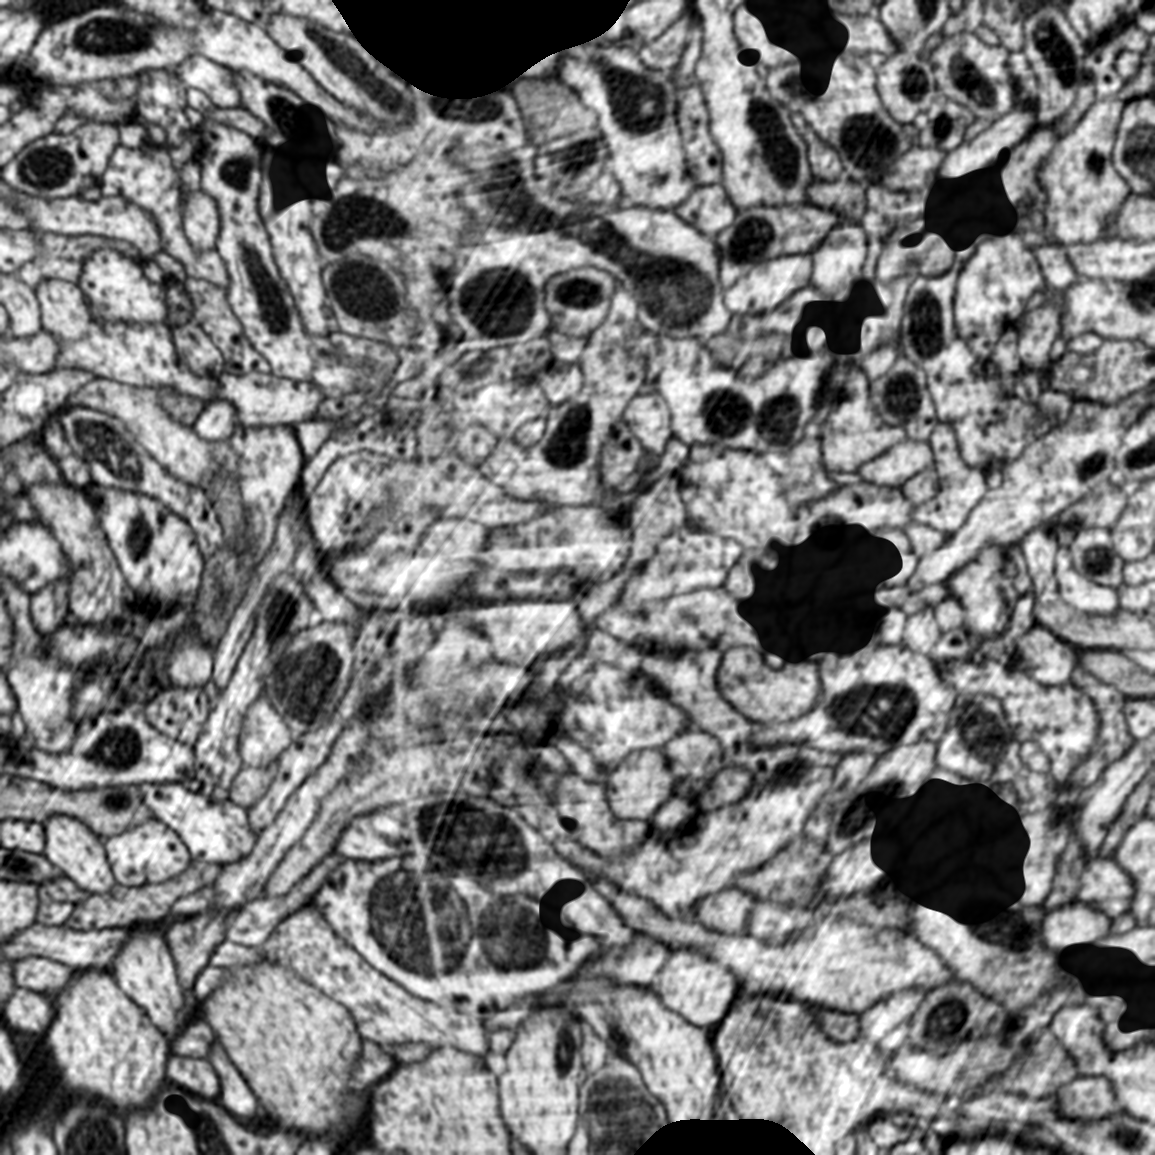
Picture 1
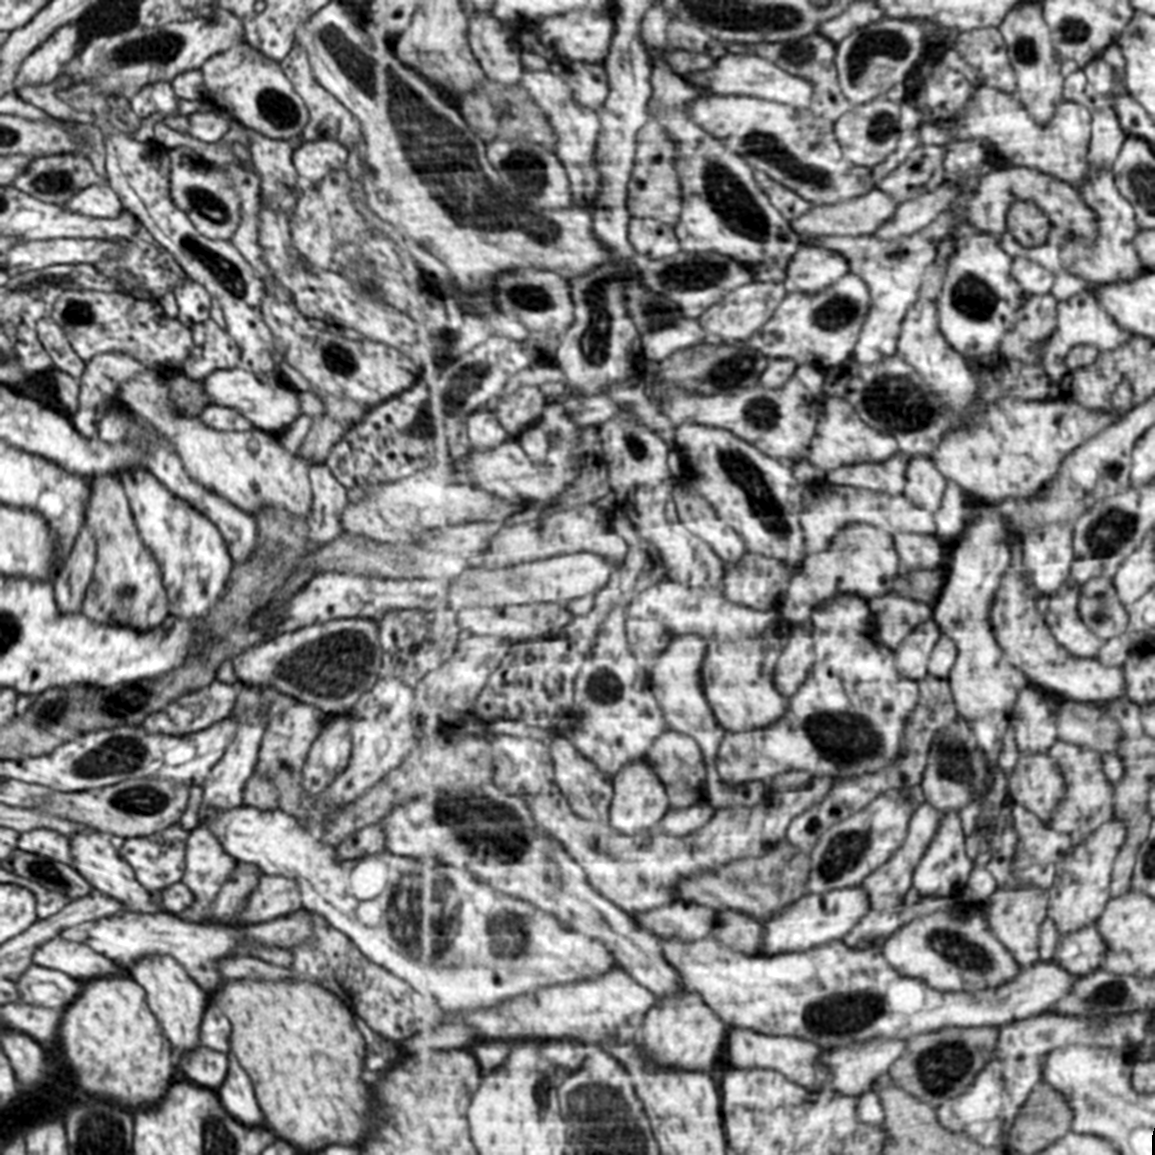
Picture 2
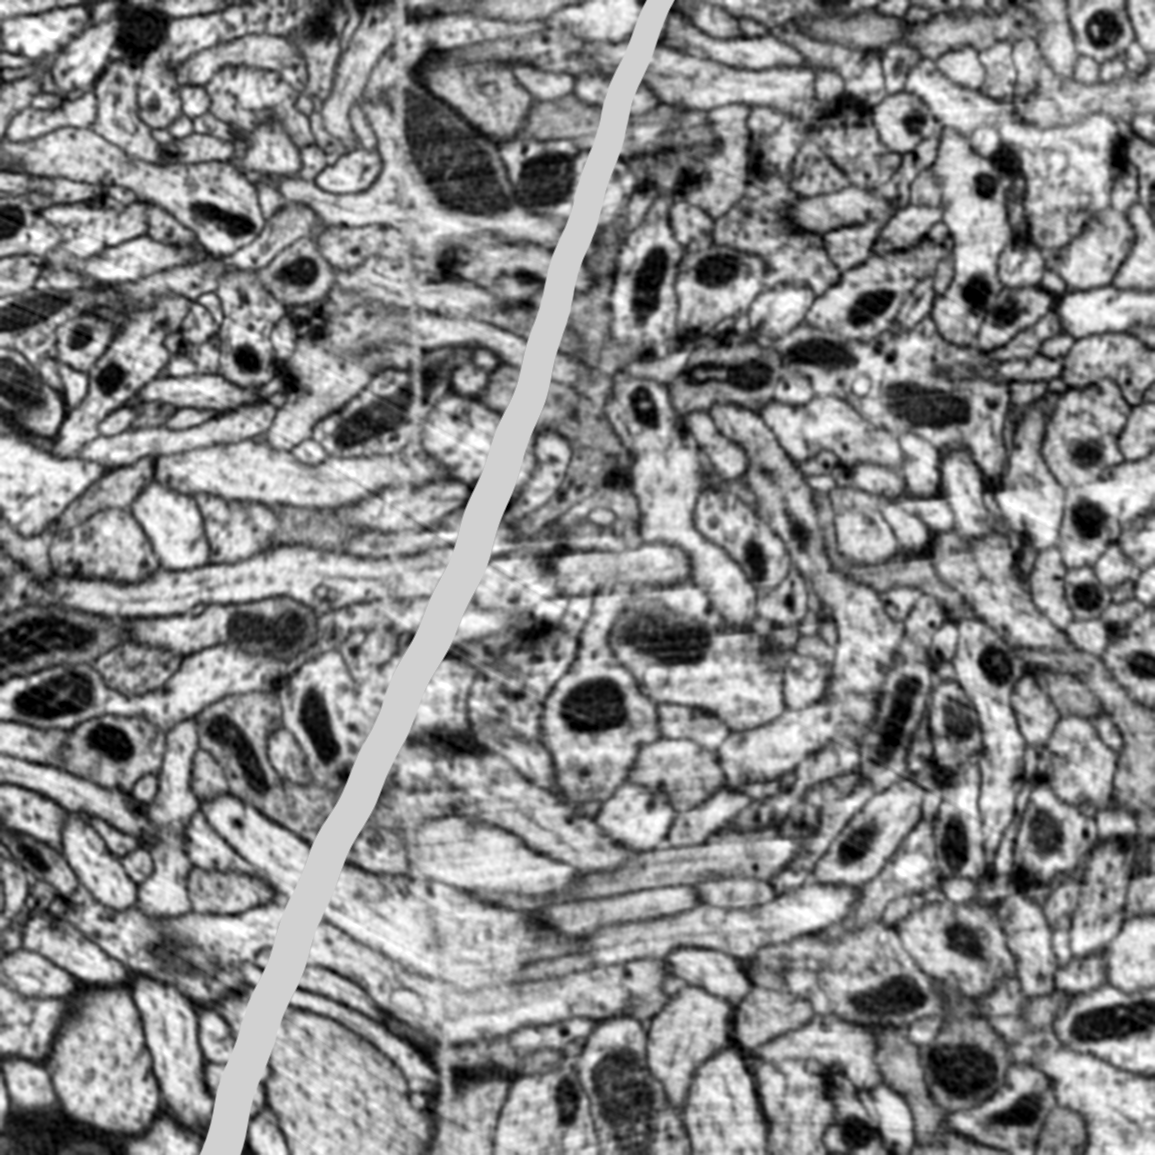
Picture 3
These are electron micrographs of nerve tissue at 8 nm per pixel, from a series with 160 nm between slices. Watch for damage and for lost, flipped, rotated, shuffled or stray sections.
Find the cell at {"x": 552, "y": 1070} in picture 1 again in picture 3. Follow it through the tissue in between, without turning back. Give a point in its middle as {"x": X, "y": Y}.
{"x": 548, "y": 1152}

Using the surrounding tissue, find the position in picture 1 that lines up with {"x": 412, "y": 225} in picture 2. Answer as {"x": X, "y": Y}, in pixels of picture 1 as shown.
{"x": 439, "y": 242}

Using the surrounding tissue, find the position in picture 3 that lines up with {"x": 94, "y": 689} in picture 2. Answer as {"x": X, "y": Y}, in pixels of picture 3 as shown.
{"x": 58, "y": 619}

